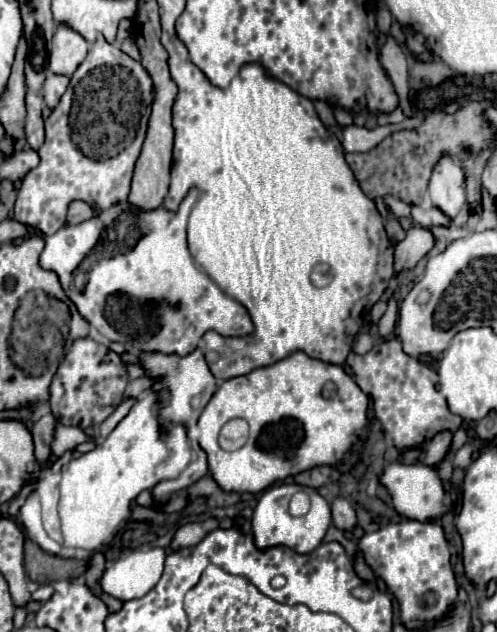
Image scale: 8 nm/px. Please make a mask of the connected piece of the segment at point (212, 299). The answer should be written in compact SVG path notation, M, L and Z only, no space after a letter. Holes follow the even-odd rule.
M196 189L186 195L176 213L170 213L164 207L156 211L138 211L138 207L132 207L130 203L120 203L80 225L64 225L54 235L44 237L46 247L40 255L40 267L50 269L60 277L68 299L72 299L80 315L94 325L106 341L118 341L136 347L138 351L188 355L198 347L198 341L206 331L216 331L224 337L248 335L252 331L252 319L246 307L228 297L188 251L188 215L194 203ZM78 269L82 273L82 287L78 287Z

